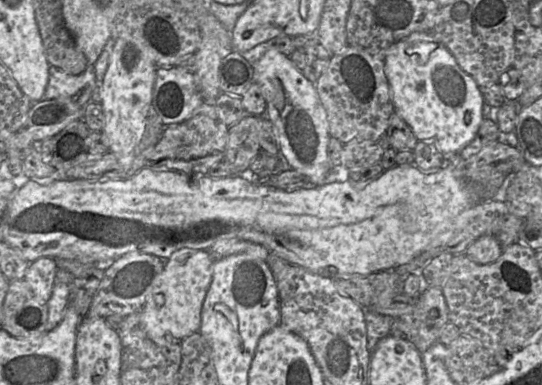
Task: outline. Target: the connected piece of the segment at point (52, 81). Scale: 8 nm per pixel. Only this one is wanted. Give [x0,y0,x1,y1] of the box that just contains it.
[42,64,95,99]

